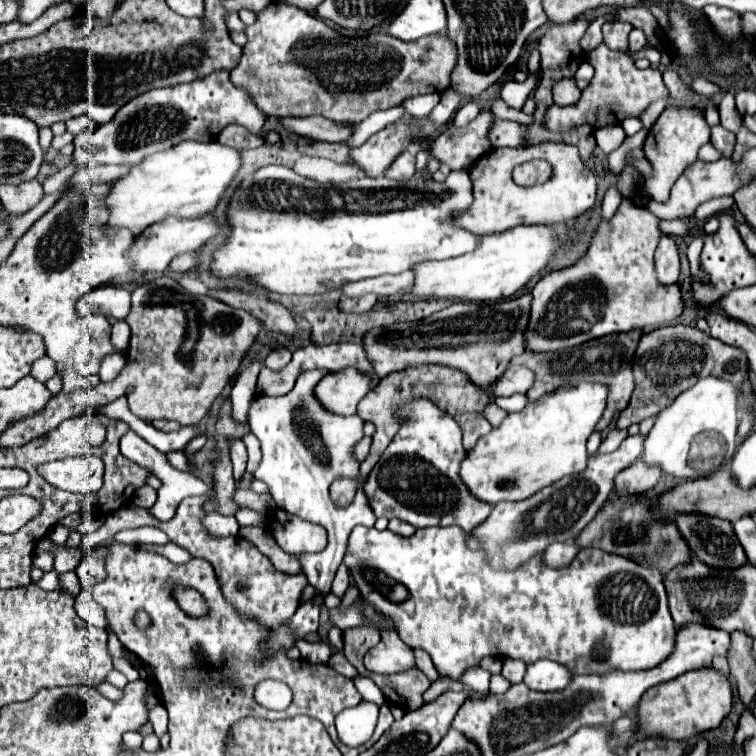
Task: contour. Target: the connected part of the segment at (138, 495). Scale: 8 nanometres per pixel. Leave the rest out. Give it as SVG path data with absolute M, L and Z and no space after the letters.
M144 486L144 488L140 488L138 492L134 492L132 502L134 502L136 506L140 506L140 508L152 508L154 502L156 502L156 490L150 488L150 486Z

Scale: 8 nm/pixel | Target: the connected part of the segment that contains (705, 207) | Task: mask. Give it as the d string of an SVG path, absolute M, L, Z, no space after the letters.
M732 196L713 198L698 207L698 210L696 210L696 218L706 220L710 216L716 216L720 210L730 208L732 204L734 204L734 198Z

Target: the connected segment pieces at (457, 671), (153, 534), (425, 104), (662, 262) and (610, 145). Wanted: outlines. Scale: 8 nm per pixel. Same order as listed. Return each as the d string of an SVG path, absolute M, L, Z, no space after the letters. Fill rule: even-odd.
M358 526L350 532L350 540L348 540L348 548L346 548L346 568L350 570L356 588L360 590L362 598L366 602L370 602L374 608L378 608L378 612L382 612L384 616L390 616L396 624L396 632L398 636L410 646L410 648L422 648L432 656L434 666L438 668L440 676L448 676L448 678L458 678L466 668L470 666L478 666L480 660L484 656L496 656L496 658L520 658L526 664L538 660L538 658L548 658L552 662L558 662L562 666L566 666L572 674L606 674L610 670L628 670L628 672L638 672L638 670L650 670L654 666L658 666L662 660L666 660L666 656L670 652L674 652L674 636L676 636L676 626L672 622L672 616L668 612L668 598L666 598L666 590L662 584L662 574L656 568L646 568L634 560L626 560L624 556L614 556L608 552L602 552L598 548L582 548L582 552L578 552L578 556L574 558L574 562L566 568L548 568L542 564L542 556L536 556L532 560L528 560L526 564L522 564L516 570L494 570L488 562L486 562L486 554L482 550L472 552L464 540L466 540L466 532L462 532L462 528L422 528L416 530L410 538L402 538L392 534L390 530L376 530L376 528L366 528L366 526ZM390 580L392 582L400 582L406 586L408 590L408 598L400 604L390 602L388 600L388 588L390 588Z
M140 528L140 530L134 530L134 532L118 532L116 536L116 542L122 542L122 544L166 544L168 542L168 536L156 528Z
M426 94L426 96L418 96L418 98L408 98L404 102L404 106L410 116L426 118L438 102L440 102L440 94Z
M662 236L656 248L656 272L658 280L664 284L678 282L680 278L680 258L672 236Z
M620 124L596 130L596 142L598 142L598 148L600 148L604 154L610 154L612 150L616 150L616 148L624 142L624 138L626 138L626 134L624 134L624 130L622 130Z

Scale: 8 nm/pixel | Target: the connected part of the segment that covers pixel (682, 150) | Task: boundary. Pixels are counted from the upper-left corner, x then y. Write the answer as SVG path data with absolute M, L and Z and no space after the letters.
M668 106L654 126L650 128L646 142L644 142L644 156L652 166L652 174L636 184L636 192L648 196L656 202L666 202L670 198L670 188L680 176L680 172L696 160L696 154L702 144L710 138L710 126L706 124L702 112L690 106Z

